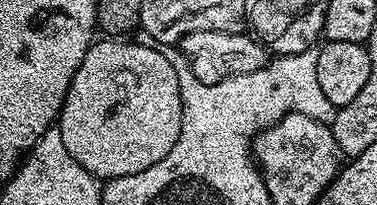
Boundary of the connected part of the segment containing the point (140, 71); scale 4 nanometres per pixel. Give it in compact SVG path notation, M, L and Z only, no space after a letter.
M102 37L91 43L88 53L84 53L84 61L80 61L80 69L76 69L76 77L72 77L72 85L66 94L62 112L58 114L56 120L56 125L60 129L60 137L64 137L64 145L67 147L68 153L72 157L76 157L76 161L80 161L80 165L84 165L84 169L88 169L88 173L92 173L99 181L128 177L156 165L156 161L164 158L172 149L172 145L176 145L182 128L182 98L178 88L176 69L170 63L170 55L154 45L145 47L142 43L125 43L126 41L122 37Z

